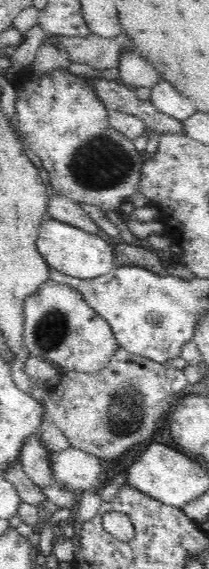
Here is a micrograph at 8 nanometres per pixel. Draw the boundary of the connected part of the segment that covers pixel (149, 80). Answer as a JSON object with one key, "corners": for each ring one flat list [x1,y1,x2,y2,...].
{"corners":[[135,49,121,53,119,79,125,86,152,88,162,77]]}

